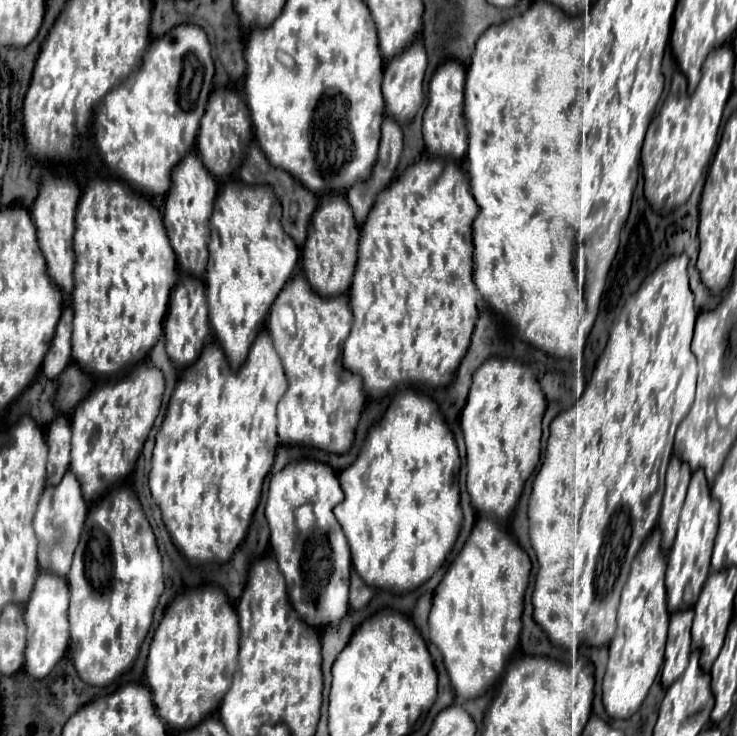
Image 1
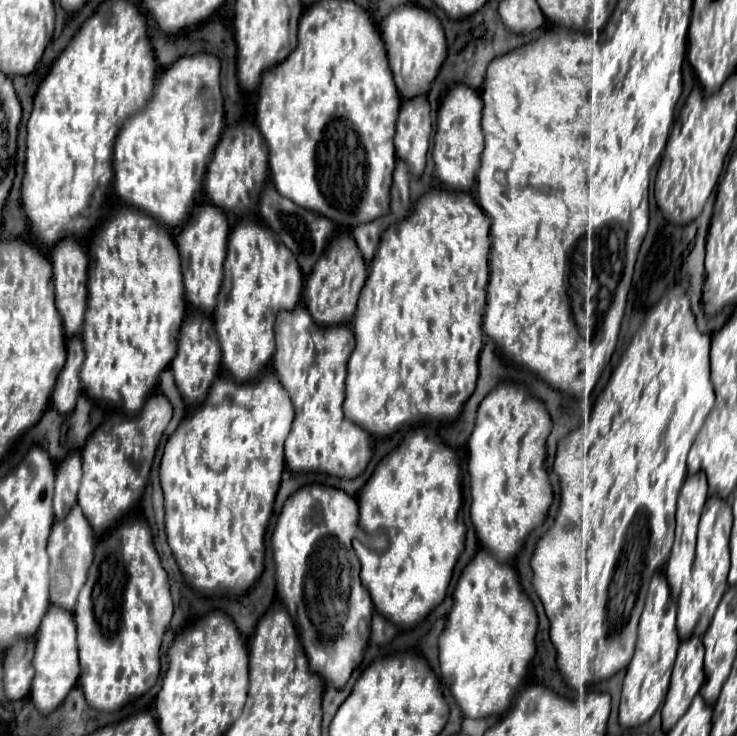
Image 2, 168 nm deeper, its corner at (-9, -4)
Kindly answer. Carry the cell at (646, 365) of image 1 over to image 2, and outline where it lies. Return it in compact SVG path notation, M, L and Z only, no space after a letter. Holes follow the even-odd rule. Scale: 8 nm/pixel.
M676 284L648 312L644 324L640 326L640 330L632 338L628 350L624 352L620 364L612 372L606 390L602 392L596 406L592 408L592 416L588 420L588 424L574 430L570 436L566 436L558 444L558 452L556 452L556 460L554 460L554 472L560 478L562 502L560 502L560 510L558 510L554 526L540 538L530 566L532 566L532 572L534 572L534 578L532 578L534 590L536 590L538 598L542 600L544 612L550 620L550 640L556 648L558 670L560 670L564 682L574 690L578 690L580 686L600 682L600 680L608 680L616 672L624 670L626 664L630 664L630 656L634 656L634 644L636 644L636 636L638 636L638 620L640 620L640 614L642 614L642 608L644 608L650 576L654 576L654 572L658 568L664 568L666 560L670 558L670 548L672 548L672 542L674 542L674 526L676 526L676 522L674 522L676 500L678 500L680 488L682 488L682 484L688 476L686 456L688 456L688 450L694 444L694 440L696 440L706 416L710 414L710 410L714 406L714 400L716 400L714 388L712 388L712 382L710 382L710 356L708 354L710 354L710 336L702 334L696 326L694 314L690 310L688 286L686 284Z

